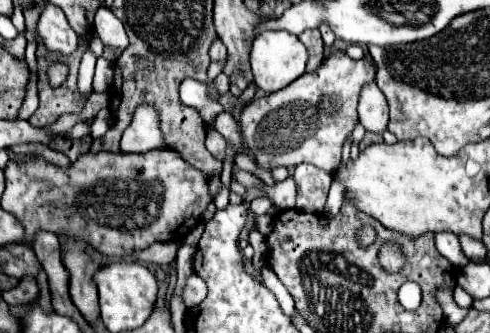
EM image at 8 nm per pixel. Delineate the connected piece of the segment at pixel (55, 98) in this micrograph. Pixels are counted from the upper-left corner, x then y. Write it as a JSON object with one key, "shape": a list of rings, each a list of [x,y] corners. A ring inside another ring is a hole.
{"shape":[[[80,37],[78,51],[74,51],[74,55],[66,57],[58,52],[50,51],[46,57],[38,57],[38,97],[40,97],[40,105],[38,105],[36,113],[28,119],[30,125],[44,127],[44,125],[54,123],[63,114],[80,114],[82,112],[84,103],[82,103],[80,93],[76,89],[76,79],[84,49],[86,49],[86,41],[82,43],[82,37]],[[54,62],[65,63],[69,68],[66,83],[58,89],[48,85],[48,65]]]}

